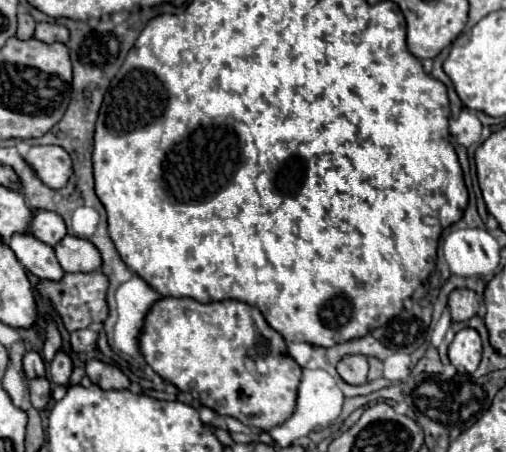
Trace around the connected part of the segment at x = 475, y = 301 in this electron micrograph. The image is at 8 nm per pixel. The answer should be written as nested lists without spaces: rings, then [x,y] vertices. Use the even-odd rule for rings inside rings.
[[[455,289],[449,295],[451,321],[455,321],[455,323],[469,321],[477,313],[479,303],[481,303],[481,299],[473,291],[469,291],[469,289]]]

